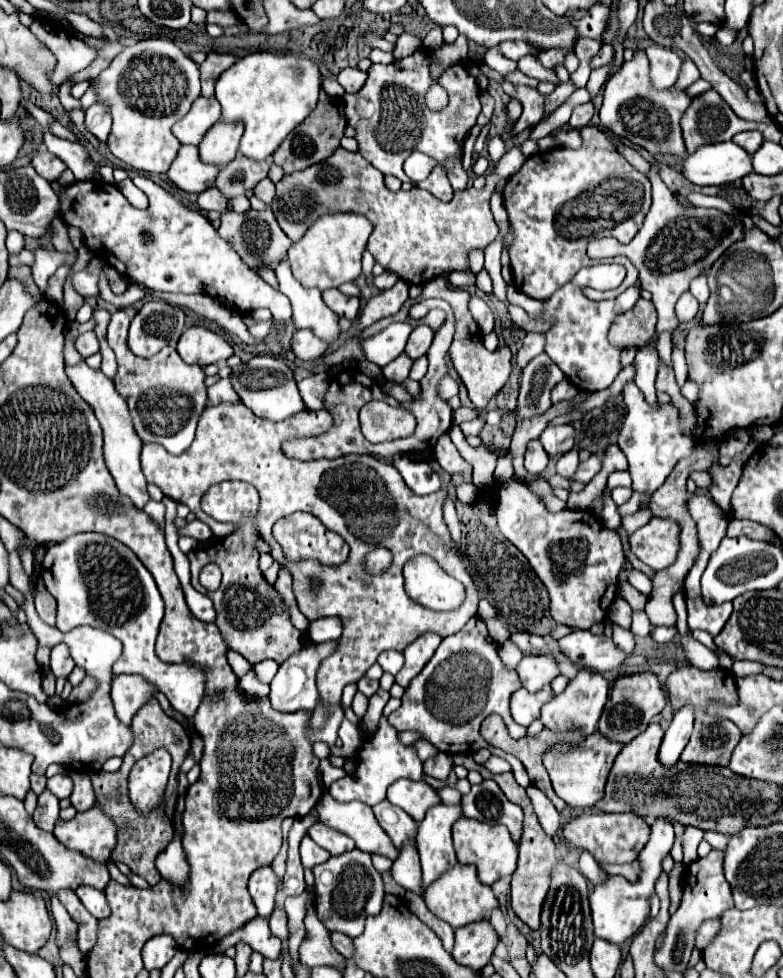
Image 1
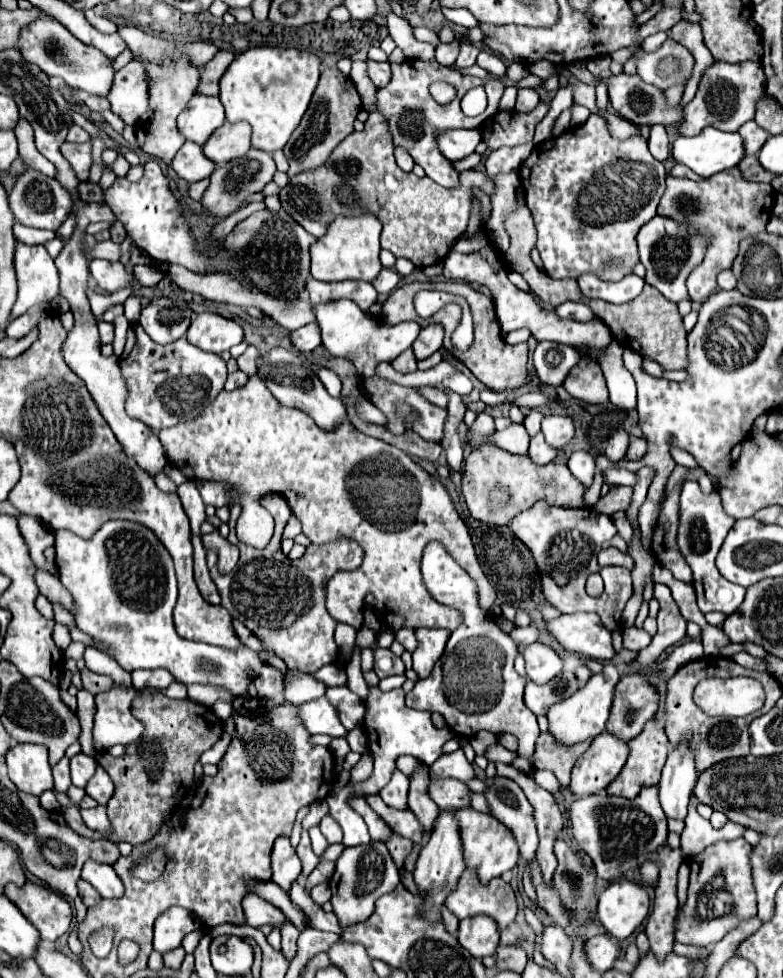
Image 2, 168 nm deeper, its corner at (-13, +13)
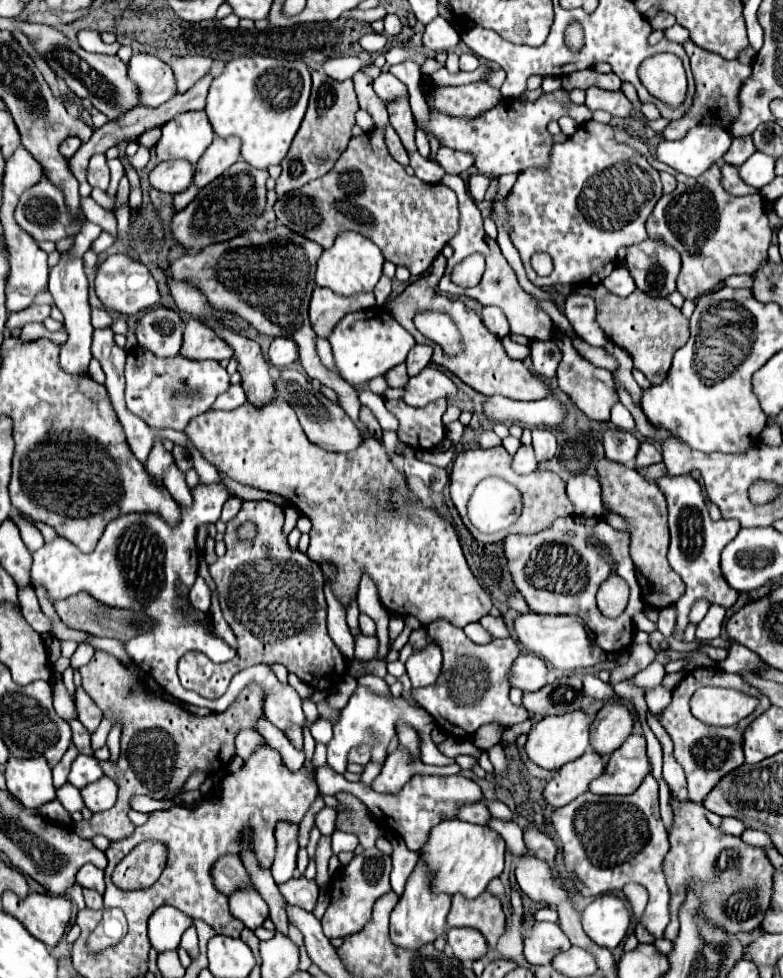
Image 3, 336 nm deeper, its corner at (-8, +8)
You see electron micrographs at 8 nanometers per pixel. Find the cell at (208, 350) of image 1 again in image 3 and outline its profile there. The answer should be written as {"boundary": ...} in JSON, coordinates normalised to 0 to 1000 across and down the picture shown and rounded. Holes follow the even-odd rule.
{"boundary":[[[240,326],[230,363],[250,369],[284,369],[296,367],[296,357],[273,338],[268,338],[268,334],[255,330],[253,326]]]}

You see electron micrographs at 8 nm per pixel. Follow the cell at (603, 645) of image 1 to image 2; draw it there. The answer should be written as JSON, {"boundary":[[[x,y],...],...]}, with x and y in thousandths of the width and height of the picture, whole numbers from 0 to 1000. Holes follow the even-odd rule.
{"boundary":[[[719,628],[699,636],[699,646],[727,667],[737,667],[755,675],[780,675],[788,667],[783,663],[780,646],[768,638],[762,628]]]}

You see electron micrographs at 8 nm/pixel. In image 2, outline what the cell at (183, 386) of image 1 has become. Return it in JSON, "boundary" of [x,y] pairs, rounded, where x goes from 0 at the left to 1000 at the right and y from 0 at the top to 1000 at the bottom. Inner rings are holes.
{"boundary":[[[180,331],[165,333],[152,372],[165,399],[162,423],[170,423],[198,442],[252,427],[285,399],[290,389],[287,368],[280,362],[259,360],[236,346],[218,352],[201,352],[185,342]]]}

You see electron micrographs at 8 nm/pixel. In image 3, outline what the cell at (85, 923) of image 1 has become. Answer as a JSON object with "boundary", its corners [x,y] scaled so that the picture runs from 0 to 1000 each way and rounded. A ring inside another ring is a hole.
{"boundary":[[[107,909],[107,919],[112,929],[130,929],[130,915],[120,909]]]}

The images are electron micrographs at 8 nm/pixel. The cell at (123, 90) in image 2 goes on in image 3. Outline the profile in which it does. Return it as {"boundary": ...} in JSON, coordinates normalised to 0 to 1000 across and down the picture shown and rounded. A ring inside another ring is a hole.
{"boundary":[[[189,54],[171,56],[163,69],[166,69],[166,81],[171,81],[171,85],[181,93],[179,107],[202,109],[227,95],[220,71],[202,56]]]}

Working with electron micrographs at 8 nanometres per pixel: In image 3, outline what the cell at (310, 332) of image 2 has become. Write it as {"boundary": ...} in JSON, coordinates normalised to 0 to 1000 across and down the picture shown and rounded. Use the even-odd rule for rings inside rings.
{"boundary":[[[355,345],[347,349],[342,365],[345,365],[345,371],[352,375],[370,375],[381,365],[381,355],[373,347]]]}

